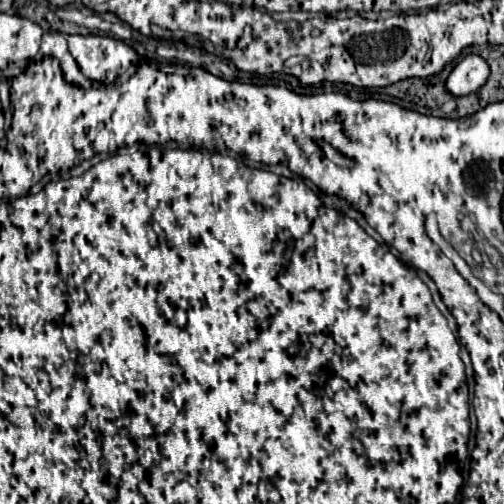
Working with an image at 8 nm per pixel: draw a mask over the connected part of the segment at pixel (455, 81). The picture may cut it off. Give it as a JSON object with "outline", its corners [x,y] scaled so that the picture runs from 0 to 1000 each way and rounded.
{"outline":[[[933,107],[917,123],[909,123],[905,135],[893,143],[885,159],[885,179],[905,194],[937,187],[968,159],[968,147],[972,135],[964,119],[944,107]]]}

